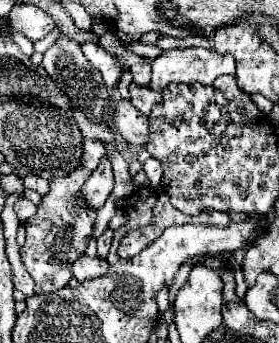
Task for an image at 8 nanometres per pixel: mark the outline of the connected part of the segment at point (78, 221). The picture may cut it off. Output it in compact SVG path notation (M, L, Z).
M83 139L83 155L79 167L69 171L65 177L51 179L49 193L43 195L35 217L27 221L27 239L21 247L21 261L35 281L35 293L51 293L65 287L73 277L73 273L69 271L71 265L85 253L89 245L97 209L81 203L81 189L103 155L105 147L101 141Z

